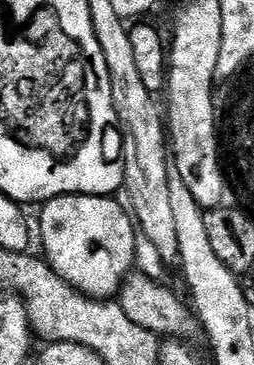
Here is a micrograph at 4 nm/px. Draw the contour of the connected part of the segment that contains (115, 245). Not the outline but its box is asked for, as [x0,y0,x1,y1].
[41,196,138,300]

